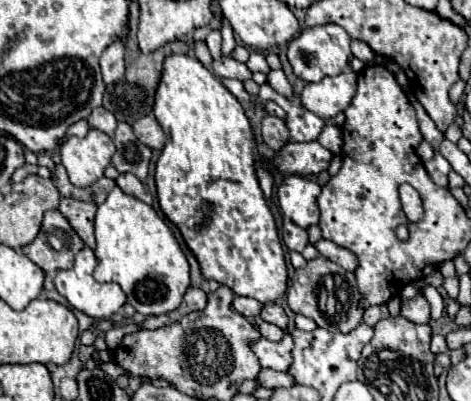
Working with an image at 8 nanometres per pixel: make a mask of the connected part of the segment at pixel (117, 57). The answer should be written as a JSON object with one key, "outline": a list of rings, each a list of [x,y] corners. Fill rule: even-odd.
{"outline":[[[117,38],[111,46],[103,50],[101,72],[103,72],[105,84],[113,84],[115,80],[119,80],[119,76],[123,76],[123,50],[125,50],[125,44],[121,38]]]}

